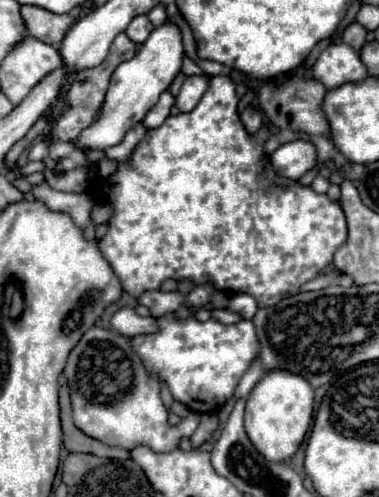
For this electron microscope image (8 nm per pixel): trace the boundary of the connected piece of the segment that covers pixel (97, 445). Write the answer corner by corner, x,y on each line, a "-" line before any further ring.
59,377
59,407
61,407
61,427
63,427
63,443
67,451
77,453
91,453
97,457
109,457
109,459
129,459
129,453
121,447
109,447
93,437
87,437
83,431
79,431
71,421
71,403
69,403
69,387
67,379

